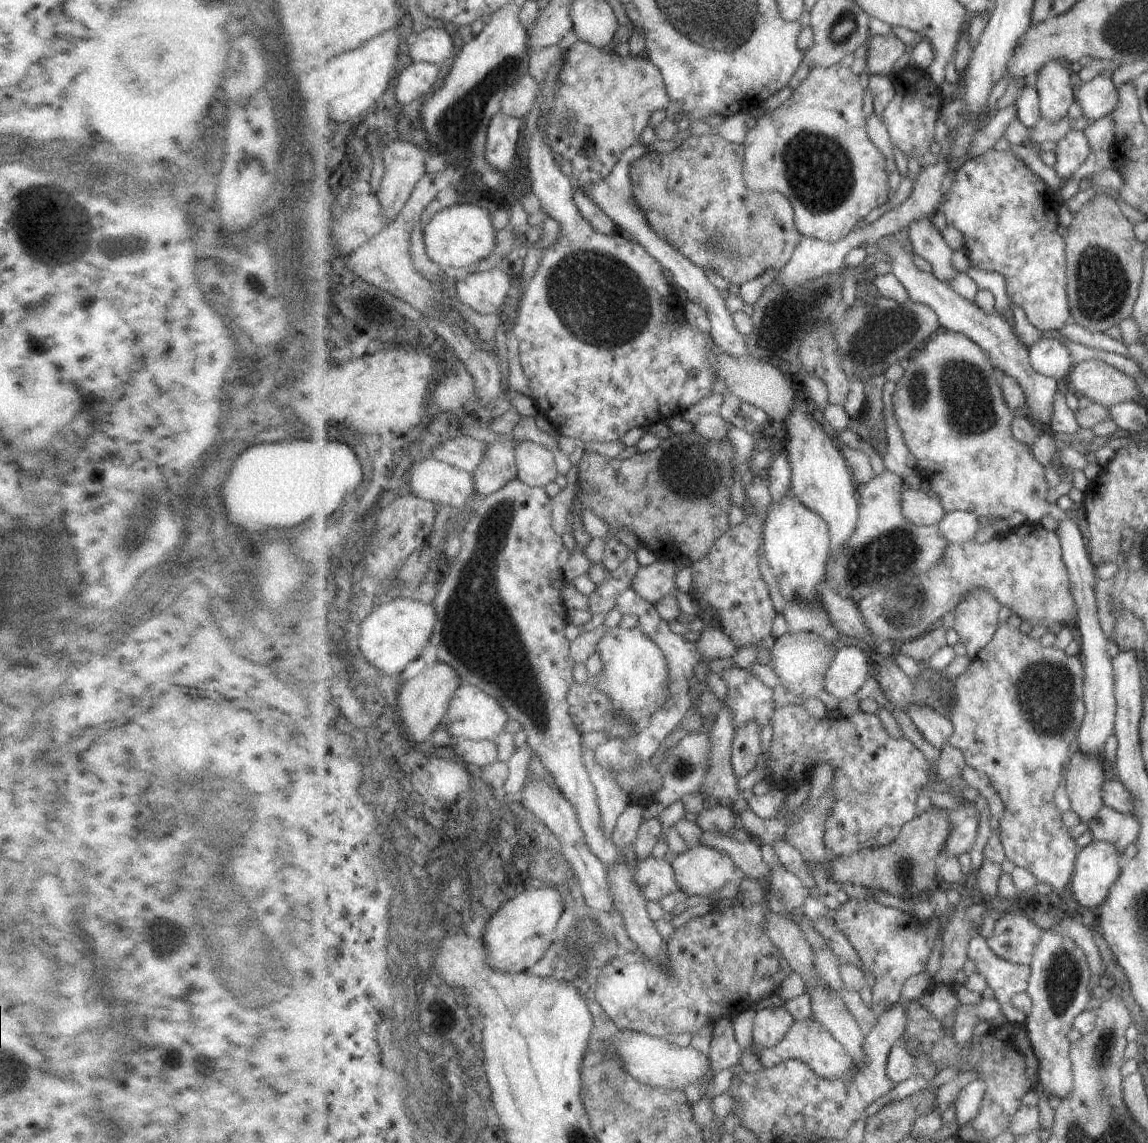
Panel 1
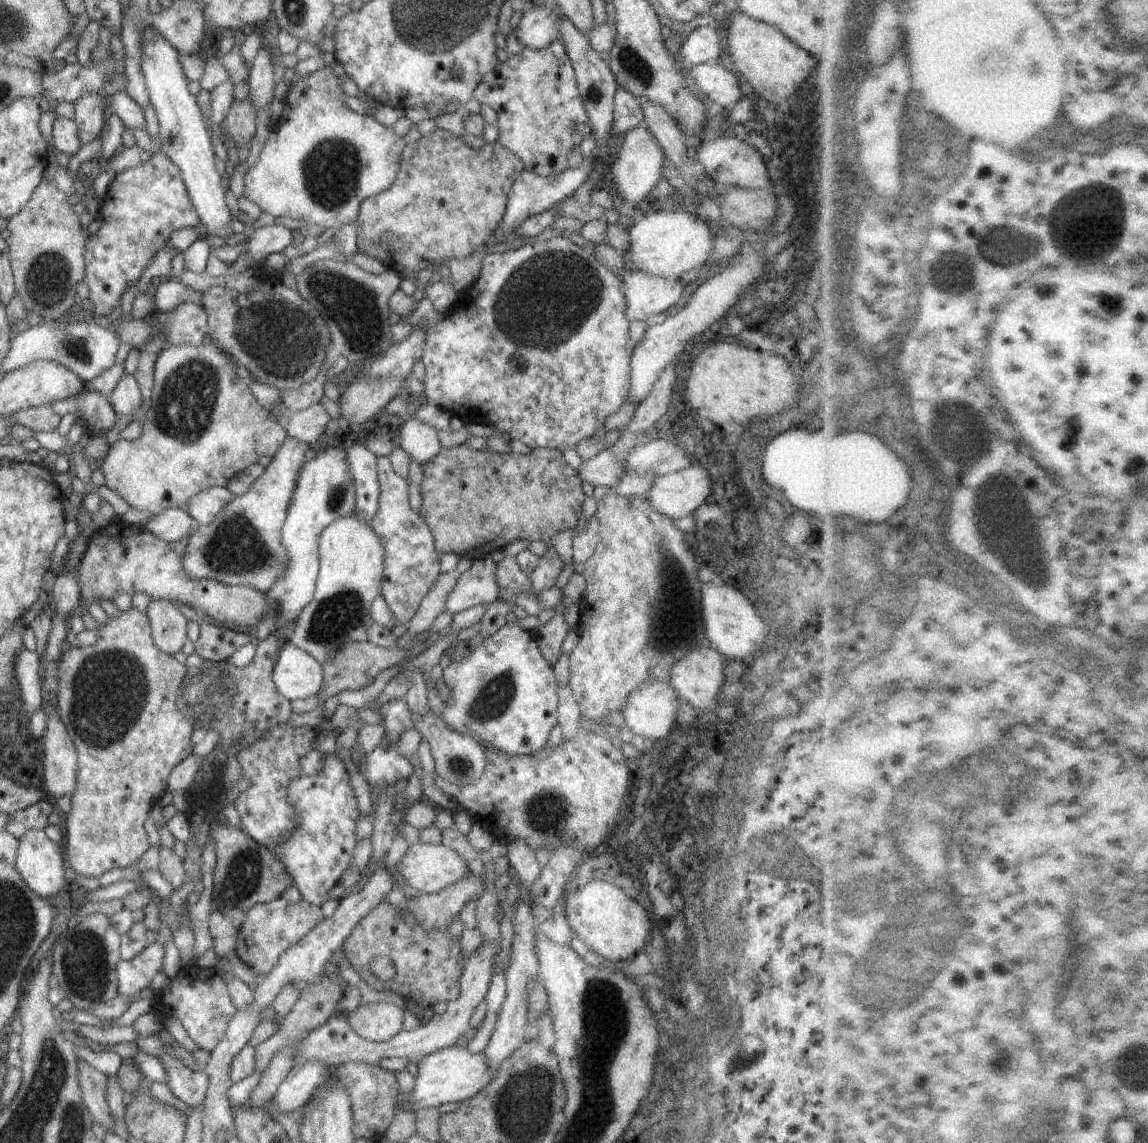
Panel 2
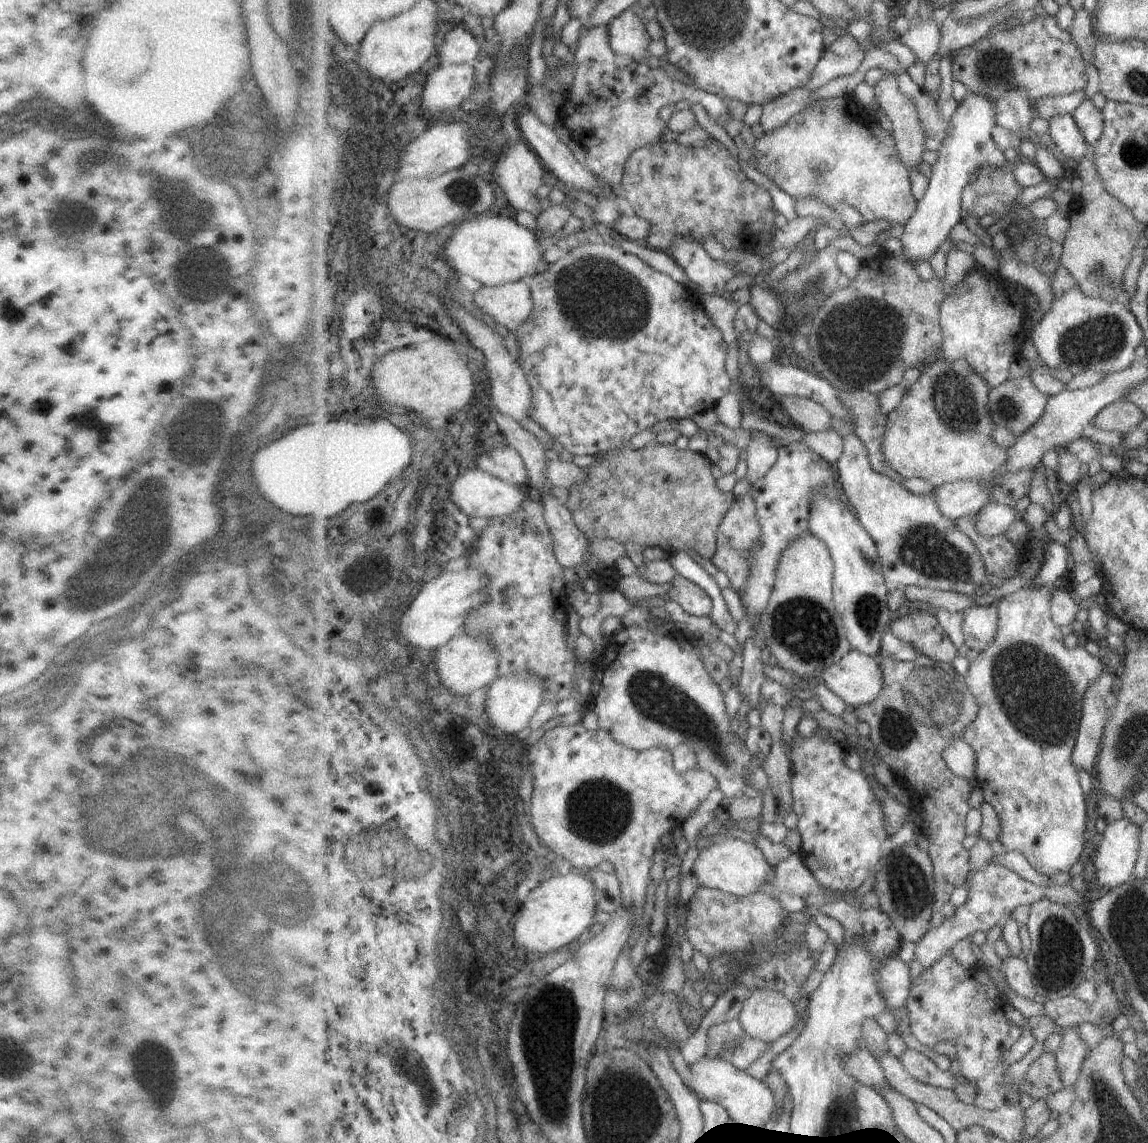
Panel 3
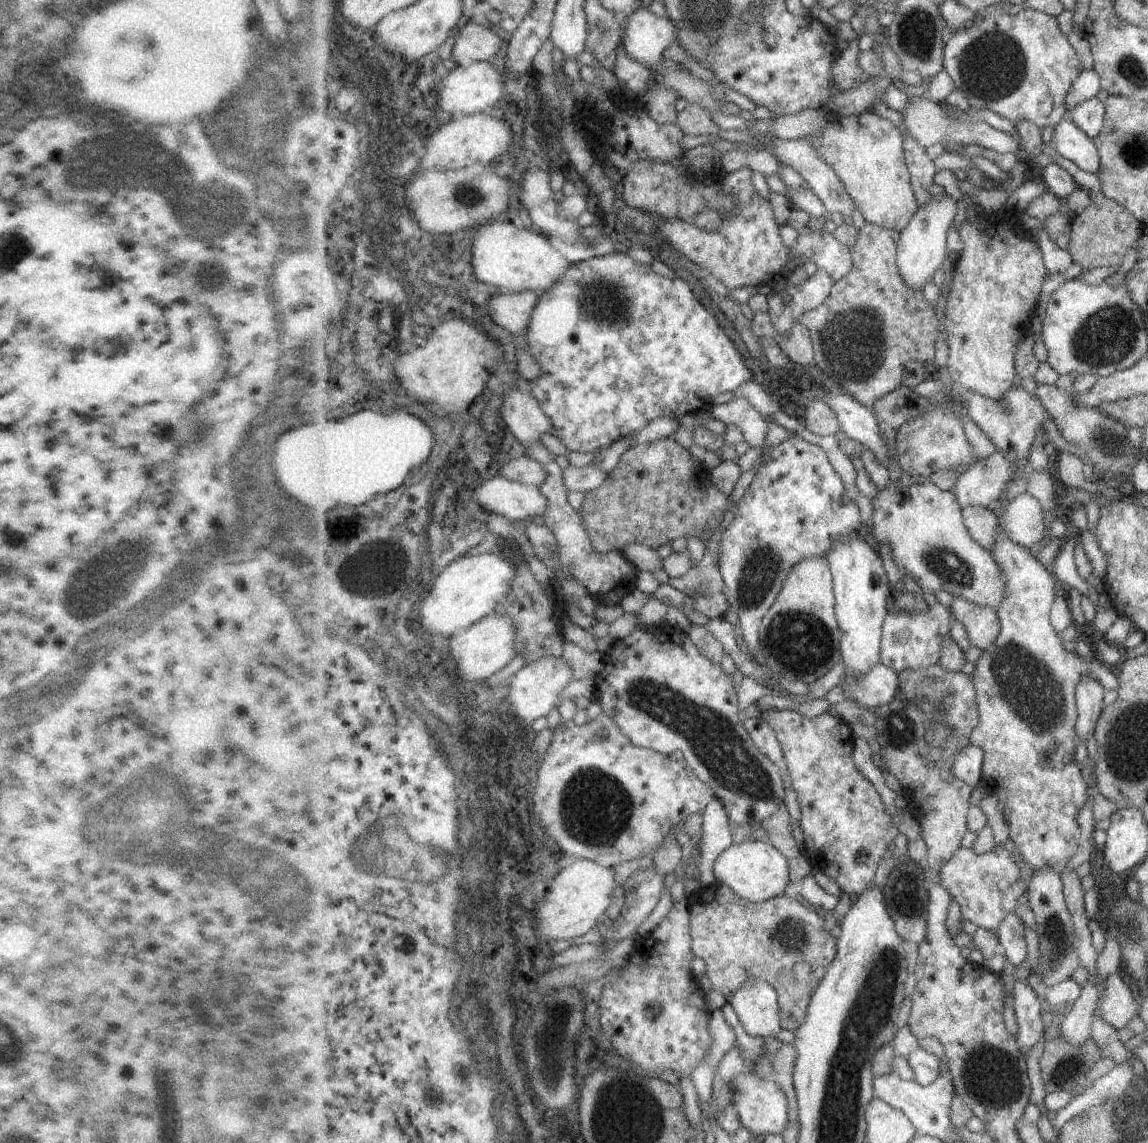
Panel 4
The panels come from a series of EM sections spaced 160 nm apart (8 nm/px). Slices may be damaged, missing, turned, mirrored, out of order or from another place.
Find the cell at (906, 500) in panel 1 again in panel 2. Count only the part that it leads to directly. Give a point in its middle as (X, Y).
(201, 506)

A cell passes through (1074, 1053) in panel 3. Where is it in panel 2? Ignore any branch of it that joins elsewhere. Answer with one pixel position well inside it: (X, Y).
(91, 1084)

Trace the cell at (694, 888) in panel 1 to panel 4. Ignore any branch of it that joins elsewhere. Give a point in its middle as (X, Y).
(755, 871)

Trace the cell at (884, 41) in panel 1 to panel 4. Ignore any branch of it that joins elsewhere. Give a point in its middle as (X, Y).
(922, 169)

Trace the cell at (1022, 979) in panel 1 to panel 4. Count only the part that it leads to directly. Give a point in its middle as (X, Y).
(1028, 1003)

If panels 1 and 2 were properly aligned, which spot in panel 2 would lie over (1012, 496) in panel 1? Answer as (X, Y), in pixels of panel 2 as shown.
(135, 496)

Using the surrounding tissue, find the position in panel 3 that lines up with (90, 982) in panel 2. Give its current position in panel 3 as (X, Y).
(1057, 982)

